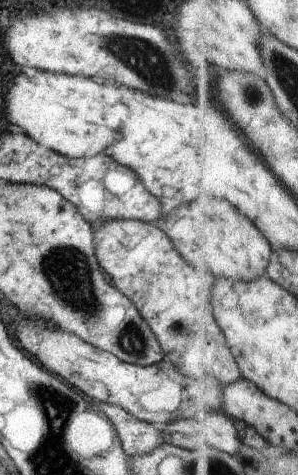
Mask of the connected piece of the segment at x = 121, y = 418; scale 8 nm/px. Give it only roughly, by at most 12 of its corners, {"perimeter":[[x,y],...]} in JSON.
{"perimeter":[[99,401],[129,457],[165,444],[162,427]]}

